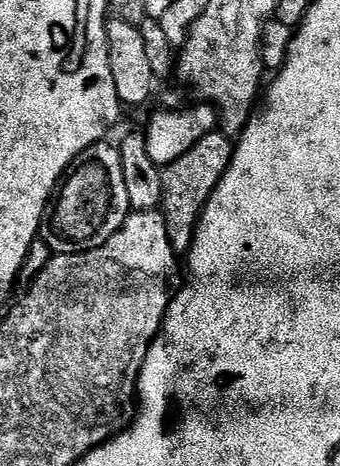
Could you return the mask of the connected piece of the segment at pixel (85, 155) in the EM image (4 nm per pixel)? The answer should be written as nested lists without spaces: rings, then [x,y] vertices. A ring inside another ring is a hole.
[[[107,140],[98,141],[79,153],[68,164],[68,170],[60,176],[60,182],[50,195],[40,220],[38,237],[47,243],[53,254],[85,253],[94,247],[102,247],[102,243],[106,243],[106,239],[110,239],[110,235],[114,235],[124,225],[130,212],[130,199],[126,196],[126,179],[122,179],[120,150],[115,144],[108,144]]]

